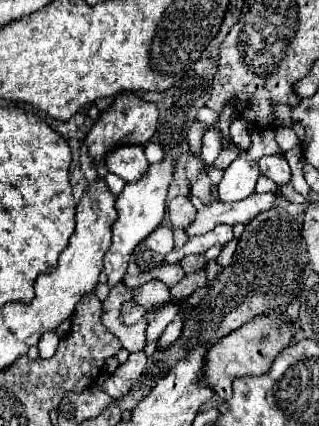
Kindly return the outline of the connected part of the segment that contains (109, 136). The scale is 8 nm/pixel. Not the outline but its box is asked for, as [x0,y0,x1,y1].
[84,95,158,159]

